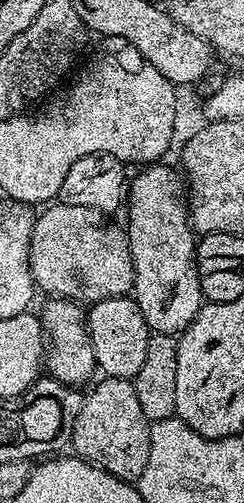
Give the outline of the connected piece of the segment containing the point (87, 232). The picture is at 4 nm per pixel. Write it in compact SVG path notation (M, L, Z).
M57 201L47 208L39 211L36 223L32 229L30 240L30 272L33 283L45 290L45 295L57 298L66 298L81 304L91 304L122 298L133 293L136 277L134 276L134 264L130 256L130 244L128 243L128 231L120 226L109 215L94 208L78 208L74 204L66 204Z

